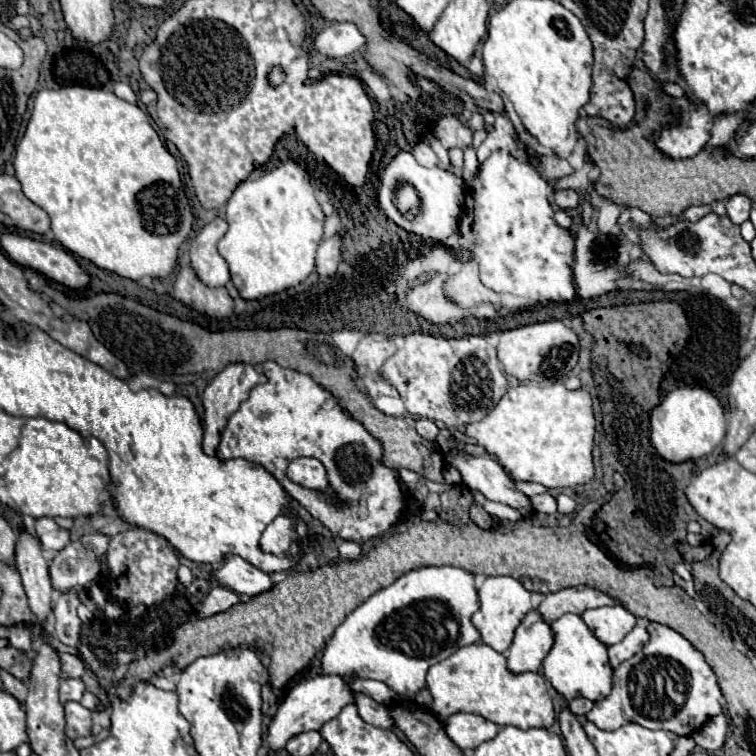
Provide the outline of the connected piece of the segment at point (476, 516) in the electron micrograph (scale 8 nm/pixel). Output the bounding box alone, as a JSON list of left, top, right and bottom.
[471,504,495,528]

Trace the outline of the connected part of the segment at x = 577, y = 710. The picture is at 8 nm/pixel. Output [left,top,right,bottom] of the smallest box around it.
[569,698,593,716]

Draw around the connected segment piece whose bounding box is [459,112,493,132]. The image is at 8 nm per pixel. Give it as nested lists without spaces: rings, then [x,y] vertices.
[[[473,112],[471,114],[471,118],[463,118],[463,116],[459,116],[459,120],[465,124],[465,126],[469,126],[471,130],[487,130],[487,132],[491,132],[493,130],[493,126],[489,126],[489,124],[485,124],[485,120],[483,120],[483,116],[479,114],[479,112]]]

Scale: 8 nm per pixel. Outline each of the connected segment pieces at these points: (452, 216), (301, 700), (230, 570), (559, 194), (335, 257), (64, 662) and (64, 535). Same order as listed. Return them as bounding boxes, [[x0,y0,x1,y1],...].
[[379,152,465,240],[267,676,355,750],[211,556,273,596],[555,190,579,210],[315,236,341,278],[59,654,85,678],[35,518,69,550]]

